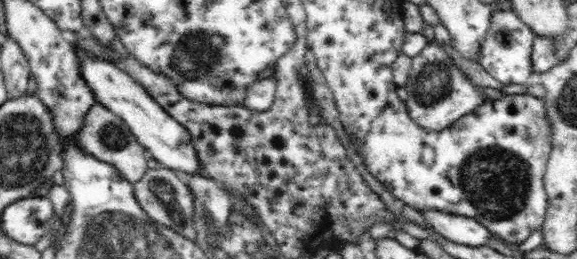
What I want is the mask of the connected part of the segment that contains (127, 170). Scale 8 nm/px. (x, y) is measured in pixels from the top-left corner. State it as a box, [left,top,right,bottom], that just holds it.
[75,102,148,184]

